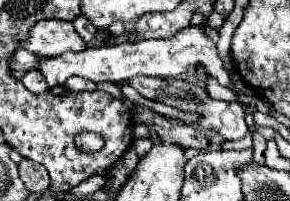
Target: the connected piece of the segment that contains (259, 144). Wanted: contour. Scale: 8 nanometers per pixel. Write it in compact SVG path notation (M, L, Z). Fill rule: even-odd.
M256 132L256 138L254 138L254 162L264 162L264 150L266 150L266 138L260 134L260 132Z

